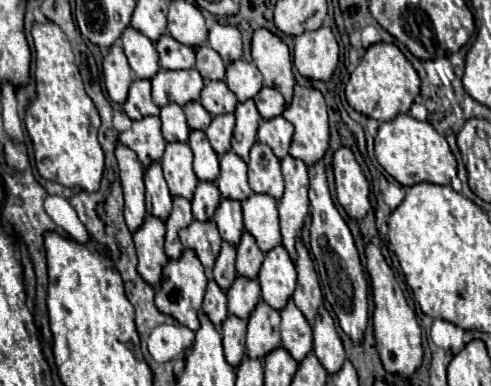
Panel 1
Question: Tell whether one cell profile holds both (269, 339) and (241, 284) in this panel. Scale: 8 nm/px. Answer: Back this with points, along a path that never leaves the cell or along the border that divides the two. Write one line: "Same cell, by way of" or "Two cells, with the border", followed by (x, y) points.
Two cells, with the border (247, 322), (250, 320), (252, 313), (256, 310), (256, 305), (258, 305), (258, 303), (261, 300)

